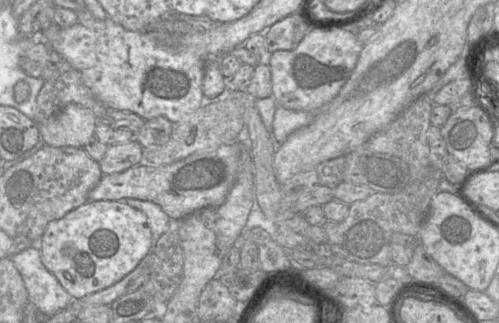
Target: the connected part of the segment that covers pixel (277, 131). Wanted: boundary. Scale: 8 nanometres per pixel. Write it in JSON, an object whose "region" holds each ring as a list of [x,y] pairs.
{"region":[[[277,104],[271,128],[276,150],[291,133],[309,125],[314,118],[315,112],[291,110]]]}

